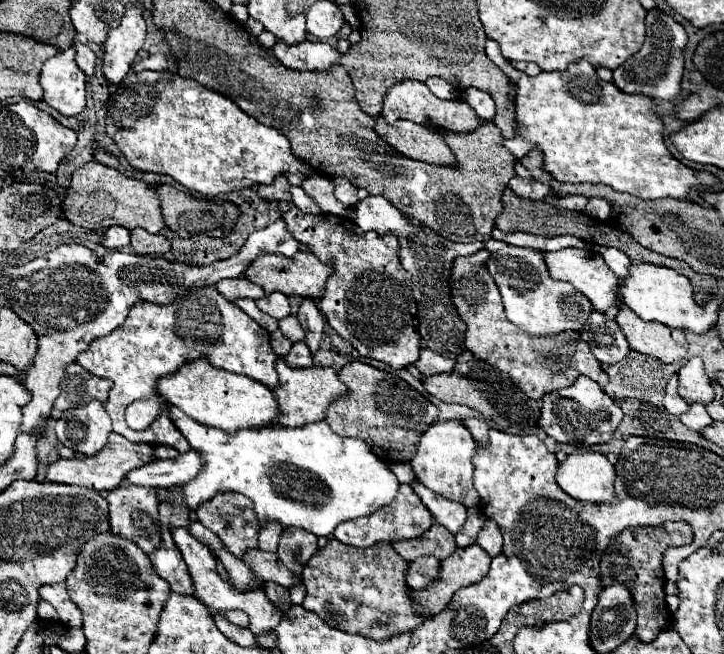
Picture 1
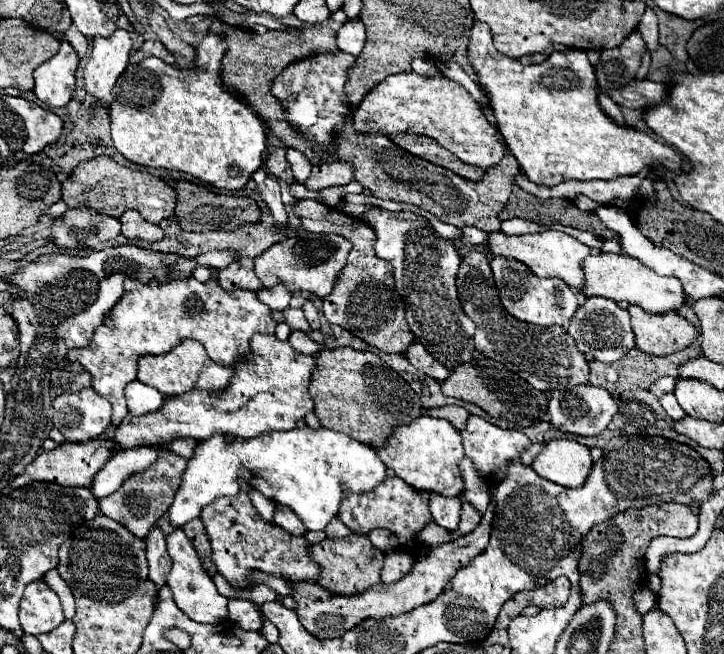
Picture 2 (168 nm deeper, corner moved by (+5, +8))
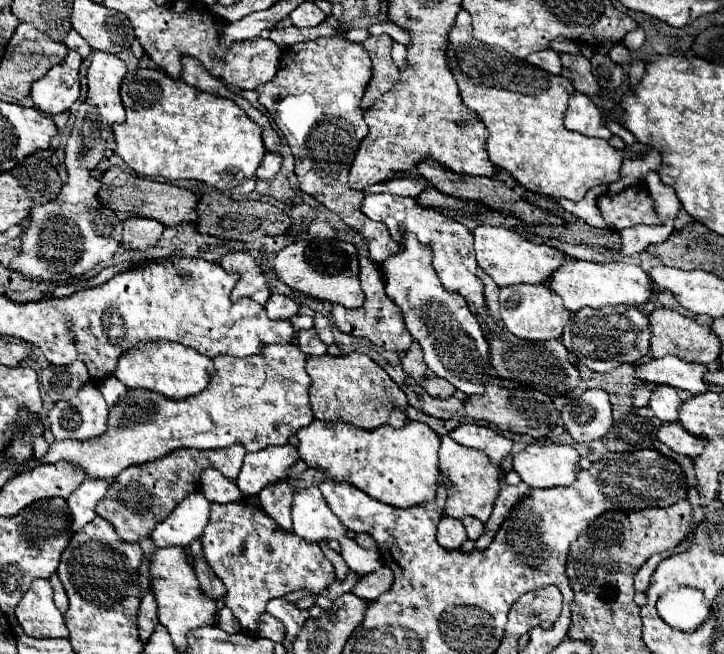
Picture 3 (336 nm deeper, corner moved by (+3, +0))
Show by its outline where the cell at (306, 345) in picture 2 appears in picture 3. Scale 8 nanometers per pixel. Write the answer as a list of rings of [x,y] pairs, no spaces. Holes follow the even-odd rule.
[[[308,329],[308,331],[298,331],[298,345],[300,345],[300,351],[306,353],[306,355],[326,355],[326,345],[320,341],[316,329]]]

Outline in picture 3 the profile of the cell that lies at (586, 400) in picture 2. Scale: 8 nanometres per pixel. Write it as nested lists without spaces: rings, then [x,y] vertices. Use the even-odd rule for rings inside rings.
[[[588,389],[576,399],[576,403],[570,403],[562,409],[562,421],[566,431],[572,435],[574,441],[584,443],[584,441],[594,441],[600,439],[608,433],[612,427],[612,405],[608,401],[608,393],[604,389]]]

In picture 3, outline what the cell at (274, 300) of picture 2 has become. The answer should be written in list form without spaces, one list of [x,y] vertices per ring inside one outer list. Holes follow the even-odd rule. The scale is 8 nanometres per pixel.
[[[272,295],[266,303],[266,313],[270,319],[290,319],[298,313],[300,305],[286,295]]]

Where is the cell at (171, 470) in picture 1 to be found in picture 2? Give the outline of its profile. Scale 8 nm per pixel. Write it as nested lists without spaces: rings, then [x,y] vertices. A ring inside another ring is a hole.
[[[152,447],[118,451],[108,461],[108,465],[94,477],[94,483],[90,487],[94,497],[102,499],[114,493],[130,475],[146,471],[150,465],[154,465],[154,461],[158,461],[158,449]]]

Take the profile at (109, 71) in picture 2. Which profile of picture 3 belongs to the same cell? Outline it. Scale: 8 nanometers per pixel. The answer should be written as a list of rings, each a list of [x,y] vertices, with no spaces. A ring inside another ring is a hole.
[[[94,51],[92,65],[88,69],[88,97],[76,111],[76,123],[72,127],[74,133],[70,133],[64,149],[68,181],[62,185],[54,201],[34,205],[30,209],[30,225],[20,237],[22,245],[18,257],[8,263],[10,271],[16,271],[30,281],[64,285],[72,277],[88,273],[98,263],[110,261],[118,251],[122,243],[122,221],[118,221],[112,209],[100,203],[98,191],[102,181],[100,177],[94,177],[92,171],[104,159],[112,125],[124,121],[124,107],[120,101],[120,83],[124,75],[126,63],[120,57]]]

